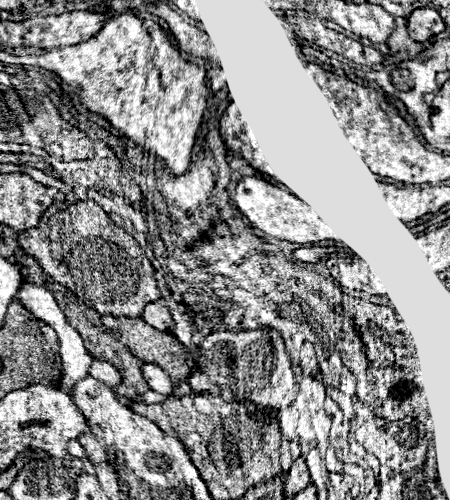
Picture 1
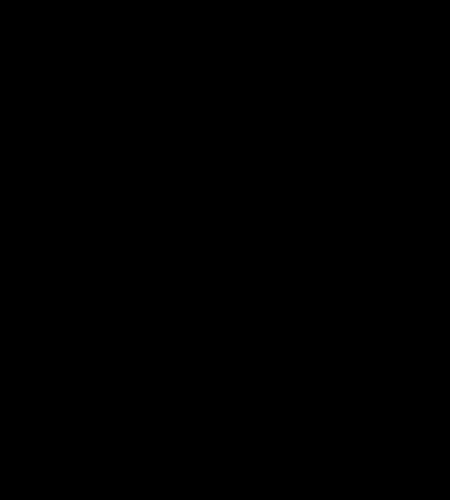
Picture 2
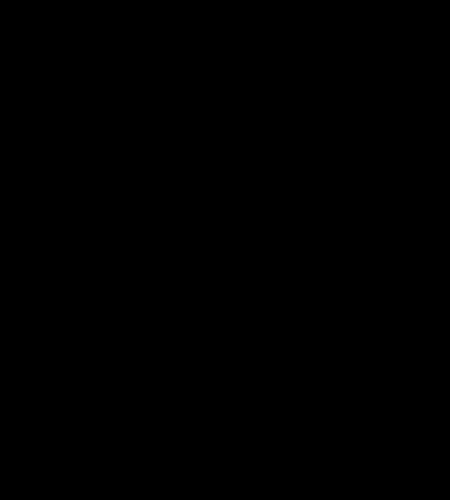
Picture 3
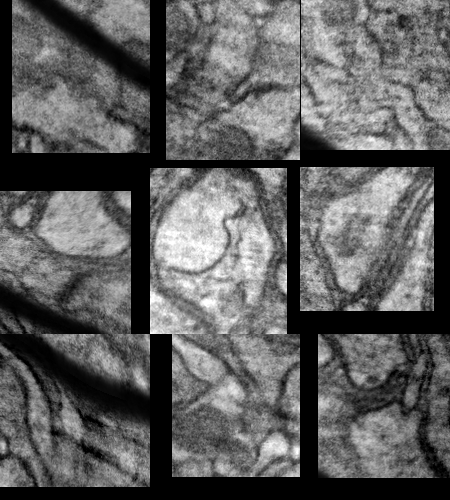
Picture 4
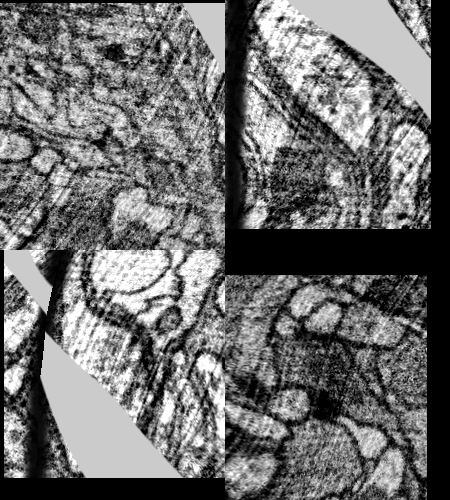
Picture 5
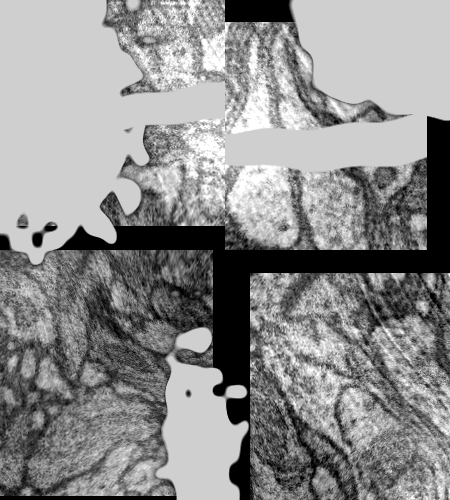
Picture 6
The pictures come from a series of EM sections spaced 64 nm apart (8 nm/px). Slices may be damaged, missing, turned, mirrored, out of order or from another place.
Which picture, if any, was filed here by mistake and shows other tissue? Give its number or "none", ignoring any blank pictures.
none

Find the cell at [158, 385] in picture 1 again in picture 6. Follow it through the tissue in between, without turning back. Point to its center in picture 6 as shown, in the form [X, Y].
[122, 299]

